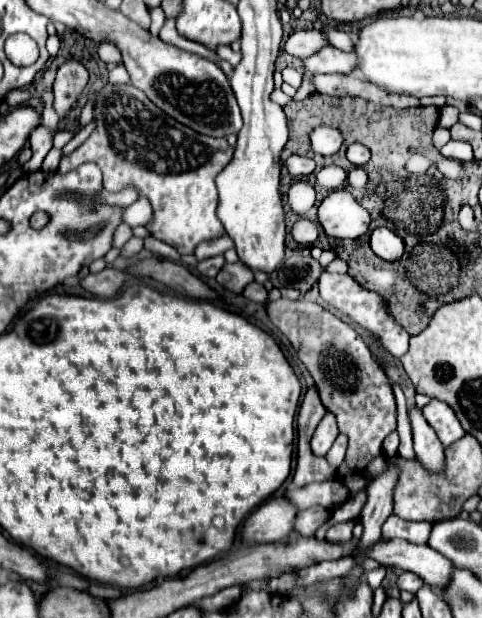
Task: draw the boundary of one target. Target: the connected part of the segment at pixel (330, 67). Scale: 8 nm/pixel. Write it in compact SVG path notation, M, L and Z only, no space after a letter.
M325 47L315 55L303 60L304 74L301 89L295 93L293 101L301 101L315 93L315 87L310 82L311 75L315 74L336 74L349 75L357 69L357 55L355 53L345 53L335 47Z

